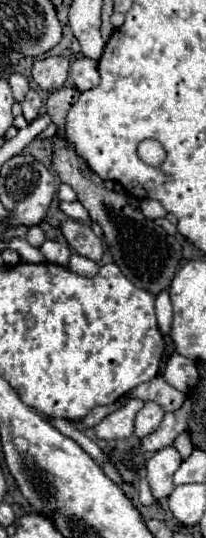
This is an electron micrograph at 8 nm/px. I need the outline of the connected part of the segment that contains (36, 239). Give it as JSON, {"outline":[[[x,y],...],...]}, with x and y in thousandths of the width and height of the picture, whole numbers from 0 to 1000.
{"outline":[[[146,422],[146,429],[136,429],[136,437],[126,437],[126,448],[155,455],[155,459],[204,459],[204,452],[214,452],[214,429],[194,426],[194,422]]]}

